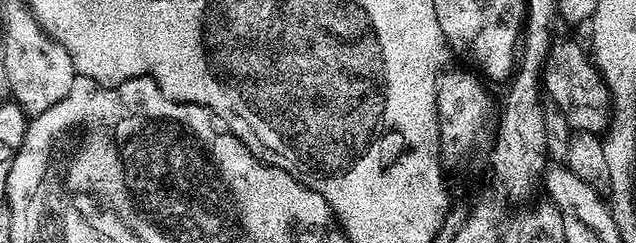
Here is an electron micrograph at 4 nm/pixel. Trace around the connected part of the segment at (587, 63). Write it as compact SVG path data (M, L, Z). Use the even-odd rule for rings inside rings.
M552 40L543 64L541 85L549 100L561 107L561 115L565 115L575 133L606 134L613 121L611 92L584 46L582 49L575 41Z

